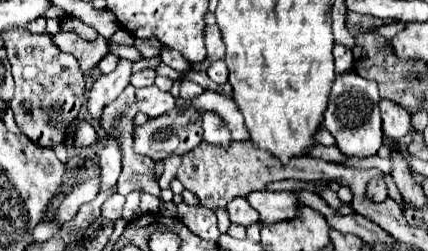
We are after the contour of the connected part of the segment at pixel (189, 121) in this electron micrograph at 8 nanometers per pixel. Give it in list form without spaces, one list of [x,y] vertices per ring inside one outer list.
[[[173,109],[161,117],[149,119],[145,125],[137,125],[133,131],[133,151],[153,161],[161,161],[169,155],[185,155],[201,143],[201,113],[195,109]]]

